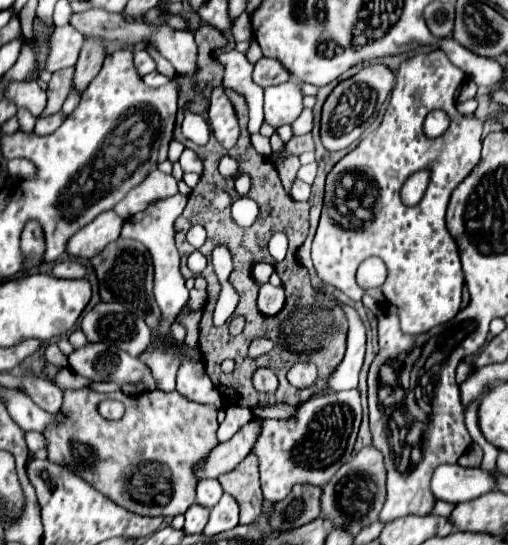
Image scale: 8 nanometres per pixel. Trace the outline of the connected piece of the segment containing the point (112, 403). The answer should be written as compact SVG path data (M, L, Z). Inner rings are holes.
M104 400L99 406L98 410L106 419L117 420L124 414L124 406L121 402L115 400Z

